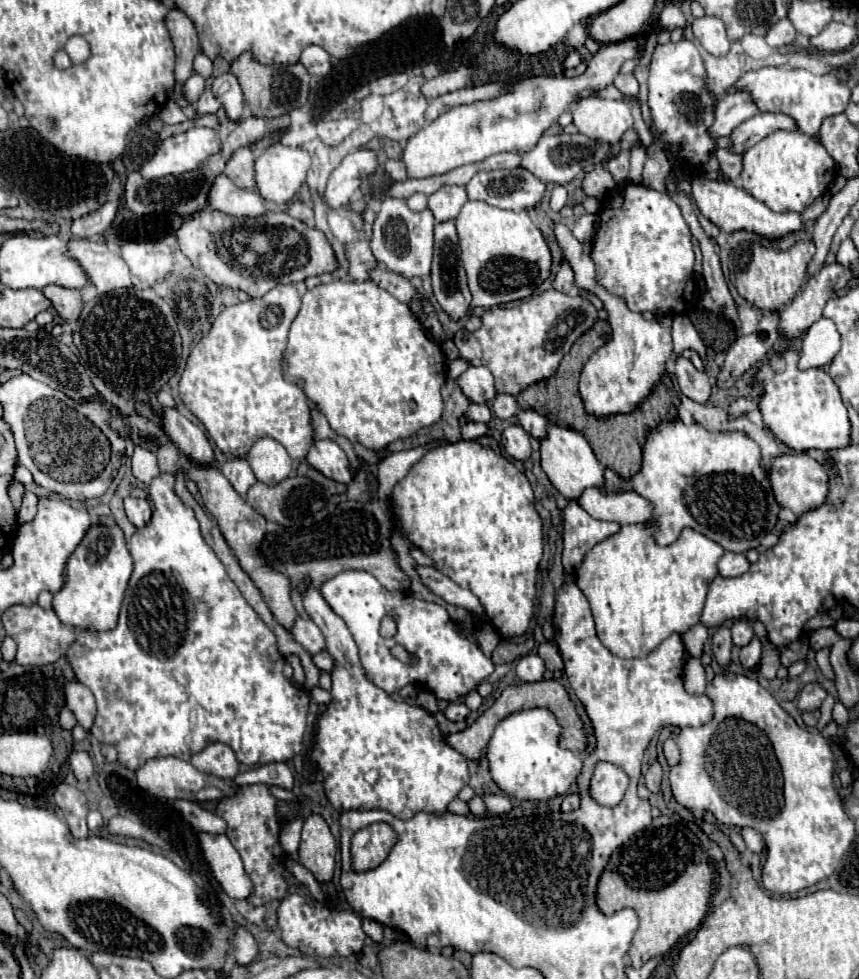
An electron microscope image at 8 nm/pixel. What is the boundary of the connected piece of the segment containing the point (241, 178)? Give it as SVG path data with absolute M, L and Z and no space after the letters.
M240 147L232 153L232 157L226 163L224 175L228 175L238 187L252 189L256 187L254 181L254 153L250 147Z

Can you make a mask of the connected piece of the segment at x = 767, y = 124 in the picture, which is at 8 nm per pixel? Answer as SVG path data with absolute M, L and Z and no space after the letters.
M758 113L756 117L744 121L730 137L734 143L734 153L748 151L752 145L768 137L770 133L784 129L784 131L796 131L796 121L784 113Z

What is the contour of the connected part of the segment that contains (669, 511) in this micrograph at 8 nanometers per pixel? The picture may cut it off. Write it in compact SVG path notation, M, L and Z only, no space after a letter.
M670 421L660 423L656 431L652 431L644 443L644 457L642 457L642 469L630 479L620 479L614 471L604 471L606 483L600 487L604 493L608 491L636 491L648 501L654 503L654 517L652 521L658 523L656 541L660 545L670 545L678 539L680 531L684 527L692 527L698 533L710 537L718 545L722 545L726 551L744 553L752 547L760 547L760 541L766 533L770 533L778 521L780 505L774 497L770 477L766 467L762 465L760 457L760 445L750 439L742 431L708 431L700 425L684 425L682 421Z

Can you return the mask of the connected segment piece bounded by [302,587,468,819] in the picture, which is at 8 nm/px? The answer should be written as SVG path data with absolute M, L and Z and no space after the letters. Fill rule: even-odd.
M308 587L302 597L306 613L324 633L326 651L336 661L330 671L332 699L318 717L311 755L324 775L326 799L336 811L382 809L398 819L420 811L444 815L448 803L468 785L466 757L444 741L432 713L390 697L366 679L352 633L316 587ZM368 771L378 771L374 783L364 779Z

